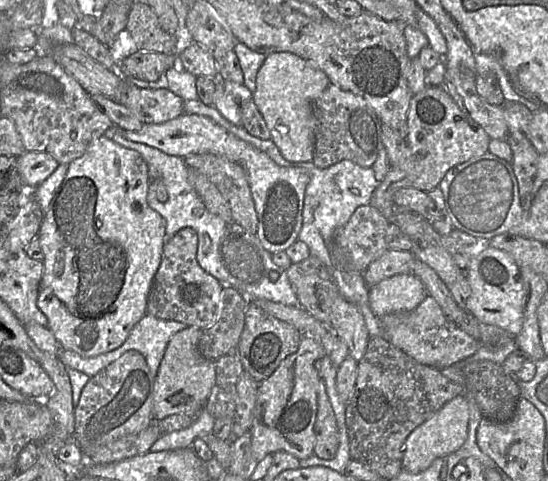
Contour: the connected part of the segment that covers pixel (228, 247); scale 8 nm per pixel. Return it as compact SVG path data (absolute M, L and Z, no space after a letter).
M114 125L105 132L104 136L124 148L138 152L148 169L155 168L160 171L168 200L160 202L157 199L158 186L156 182L150 181L147 203L166 221L166 241L181 229L190 227L198 236L196 258L199 265L215 277L223 289L233 288L248 300L265 299L288 306L298 305L297 295L288 279L287 270L280 268L272 261L272 254L262 247L256 235L248 235L239 225L228 224L205 207L190 182L190 170L183 158L170 156L148 145L129 141L116 130Z

